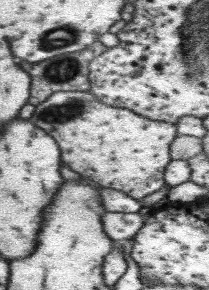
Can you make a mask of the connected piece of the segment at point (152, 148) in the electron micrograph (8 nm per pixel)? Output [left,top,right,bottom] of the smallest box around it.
[31,91,176,200]

